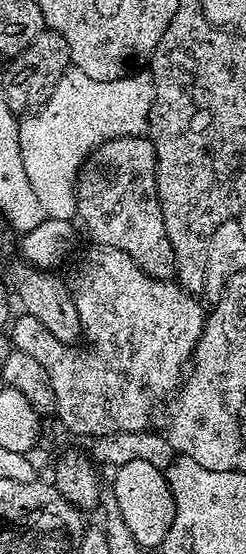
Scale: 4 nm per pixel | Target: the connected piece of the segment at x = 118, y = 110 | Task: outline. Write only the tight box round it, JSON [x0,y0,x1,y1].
[19,67,155,220]

